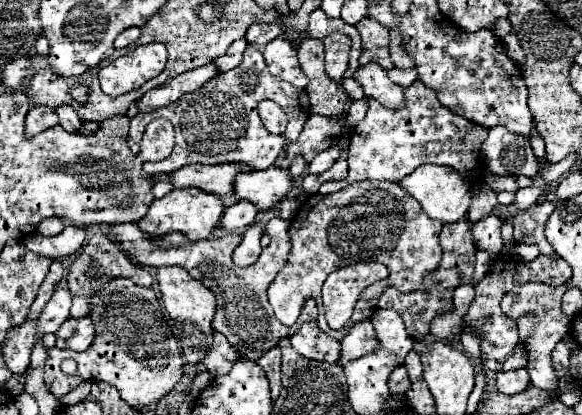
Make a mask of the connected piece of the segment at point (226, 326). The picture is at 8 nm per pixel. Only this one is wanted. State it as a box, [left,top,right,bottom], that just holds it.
[109,217,317,361]

